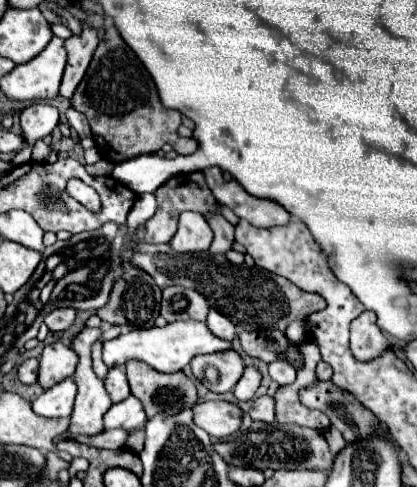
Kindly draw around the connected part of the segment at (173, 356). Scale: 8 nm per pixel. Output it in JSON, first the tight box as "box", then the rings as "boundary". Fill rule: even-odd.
{"box":[103,322,231,372],"boundary":[[[171,322],[165,324],[163,328],[151,326],[151,328],[135,328],[127,334],[121,334],[113,340],[103,342],[103,362],[107,364],[107,368],[113,366],[125,366],[129,360],[141,360],[145,364],[149,364],[151,368],[155,368],[157,372],[179,372],[183,370],[189,360],[197,354],[207,354],[207,352],[219,352],[219,350],[227,350],[231,348],[231,342],[225,342],[217,336],[213,336],[209,332],[209,328],[205,326],[205,322]]]}

